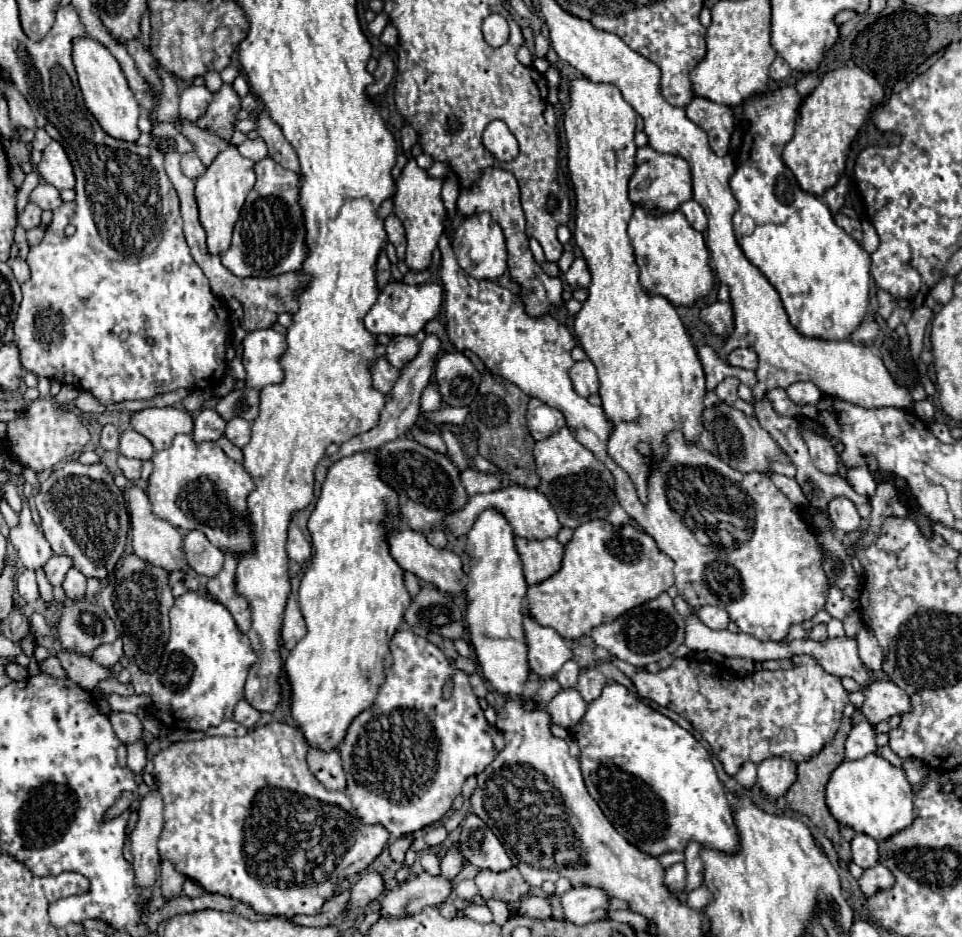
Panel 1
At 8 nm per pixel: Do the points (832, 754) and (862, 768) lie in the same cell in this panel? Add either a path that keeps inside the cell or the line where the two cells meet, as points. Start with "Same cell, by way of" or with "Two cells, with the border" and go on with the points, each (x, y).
Two cells, with the border (840, 826), (840, 823), (831, 815), (827, 807), (825, 791), (833, 771), (845, 760)

